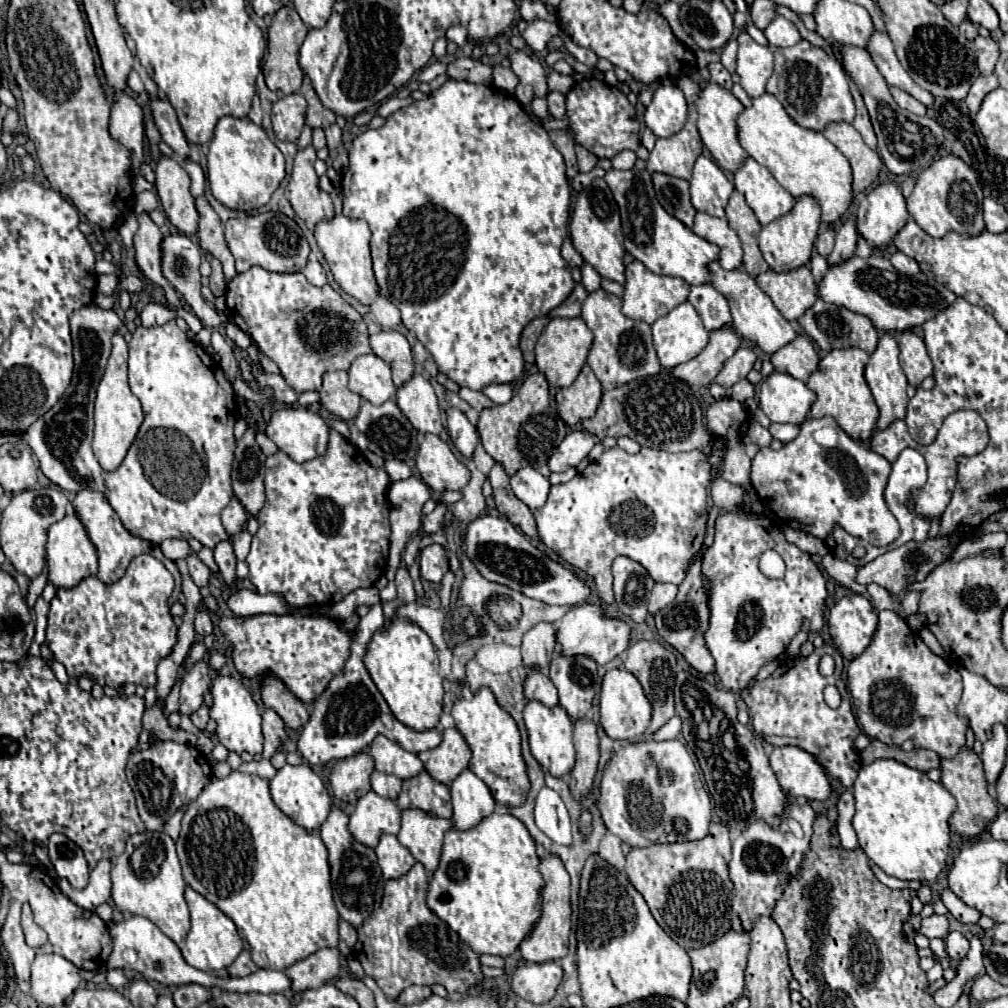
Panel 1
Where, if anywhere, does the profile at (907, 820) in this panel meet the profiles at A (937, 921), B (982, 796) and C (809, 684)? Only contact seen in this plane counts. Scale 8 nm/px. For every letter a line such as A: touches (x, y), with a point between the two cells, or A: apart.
A: apart
B: touches (955, 806)
C: touches (856, 776)

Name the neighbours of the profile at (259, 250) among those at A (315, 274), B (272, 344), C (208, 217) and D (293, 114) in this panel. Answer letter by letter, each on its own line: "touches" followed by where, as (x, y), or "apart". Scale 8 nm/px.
A: touches (306, 262)
B: touches (269, 270)
C: touches (229, 248)
D: apart

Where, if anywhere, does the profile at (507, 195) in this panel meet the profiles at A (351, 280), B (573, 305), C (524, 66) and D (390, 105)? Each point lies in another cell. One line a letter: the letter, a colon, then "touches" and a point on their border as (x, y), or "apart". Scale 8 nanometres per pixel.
A: touches (369, 248)
B: touches (563, 300)
C: touches (518, 100)
D: touches (399, 108)

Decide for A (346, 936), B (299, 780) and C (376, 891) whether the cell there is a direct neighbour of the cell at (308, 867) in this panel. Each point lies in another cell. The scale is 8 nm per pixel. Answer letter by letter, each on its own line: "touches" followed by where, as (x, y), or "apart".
A: touches (338, 932)
B: touches (284, 812)
C: touches (329, 874)

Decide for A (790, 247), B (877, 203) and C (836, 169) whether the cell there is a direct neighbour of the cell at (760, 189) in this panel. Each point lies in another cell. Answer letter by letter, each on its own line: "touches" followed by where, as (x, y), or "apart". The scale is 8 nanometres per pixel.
A: touches (783, 214)
B: apart
C: touches (771, 174)

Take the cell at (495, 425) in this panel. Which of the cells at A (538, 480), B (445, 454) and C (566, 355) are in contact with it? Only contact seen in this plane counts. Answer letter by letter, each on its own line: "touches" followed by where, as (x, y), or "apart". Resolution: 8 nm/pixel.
A: touches (524, 466)
B: apart
C: touches (544, 378)

